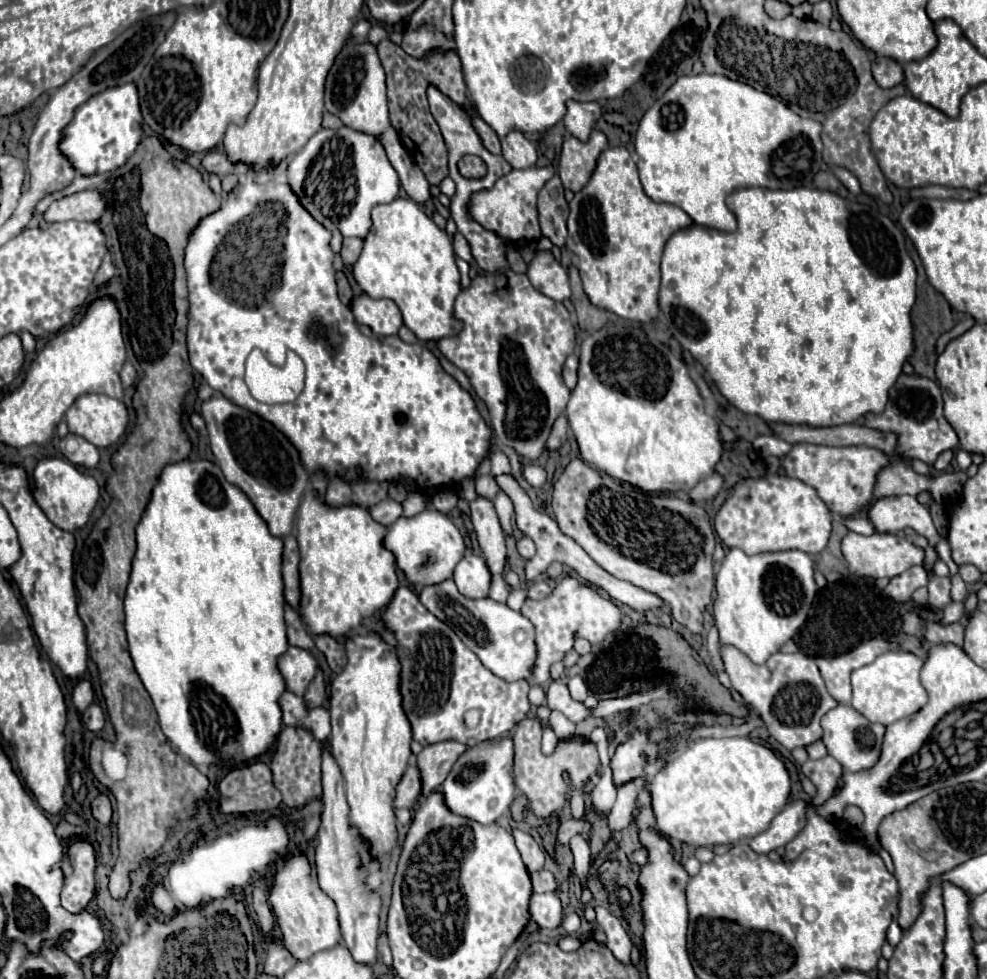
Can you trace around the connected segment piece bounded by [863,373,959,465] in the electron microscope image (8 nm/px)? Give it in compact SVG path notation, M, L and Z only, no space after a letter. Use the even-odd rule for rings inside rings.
M901 373L895 385L889 391L887 407L881 413L867 413L863 417L863 425L877 429L881 433L897 435L897 453L907 459L921 459L927 465L933 465L937 455L945 449L955 449L959 439L949 421L943 415L943 399L941 389L935 381Z

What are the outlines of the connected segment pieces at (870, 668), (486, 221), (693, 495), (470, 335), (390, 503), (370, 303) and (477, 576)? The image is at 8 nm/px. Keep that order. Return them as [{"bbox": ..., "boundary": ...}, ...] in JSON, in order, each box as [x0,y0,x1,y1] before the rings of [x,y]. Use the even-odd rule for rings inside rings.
[{"bbox":[851,651,927,725],"boundary":[[[885,651],[873,663],[857,669],[851,673],[851,687],[853,709],[861,711],[869,721],[891,725],[903,717],[913,715],[927,703],[927,691],[919,681],[923,659],[909,653],[909,651]]]},{"bbox":[467,167,555,241],"boundary":[[[529,167],[529,169],[513,169],[509,175],[503,175],[491,189],[483,189],[471,195],[467,213],[481,227],[497,231],[503,239],[521,241],[521,239],[539,239],[541,229],[537,221],[537,193],[539,189],[555,175],[553,167]]]},{"bbox":[689,473,723,503],"boundary":[[[713,473],[713,475],[709,475],[707,479],[699,481],[699,483],[689,491],[689,499],[691,499],[693,503],[711,501],[711,499],[719,493],[721,483],[723,483],[723,477],[721,477],[721,475],[717,475],[717,473]]]},{"bbox":[439,269,575,461],"boundary":[[[505,269],[471,279],[471,285],[455,299],[455,317],[465,323],[463,331],[439,341],[441,353],[471,379],[475,393],[485,401],[497,439],[531,461],[539,459],[545,451],[545,439],[569,401],[569,389],[561,379],[561,367],[575,347],[575,327],[569,315],[561,301],[537,291],[527,275]]]},{"bbox":[369,499,401,525],"boundary":[[[385,499],[377,505],[373,505],[369,509],[369,515],[381,525],[389,525],[389,523],[393,523],[393,519],[401,517],[401,503],[393,501],[393,499]]]},{"bbox":[353,295,403,335],"boundary":[[[361,295],[353,303],[353,315],[375,335],[395,335],[403,325],[401,311],[391,299],[371,299],[369,295]]]},{"bbox":[453,551,489,599],"boundary":[[[471,551],[465,553],[465,557],[455,567],[453,581],[459,589],[459,593],[467,599],[481,599],[489,595],[489,569],[481,555],[473,555]]]}]

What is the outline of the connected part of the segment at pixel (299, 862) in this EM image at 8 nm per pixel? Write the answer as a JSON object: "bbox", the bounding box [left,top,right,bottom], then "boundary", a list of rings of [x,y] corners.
{"bbox":[269,853,341,959],"boundary":[[[297,853],[289,857],[281,869],[273,875],[273,885],[269,893],[269,905],[275,915],[275,921],[281,929],[285,947],[293,953],[295,959],[309,959],[311,955],[333,949],[341,941],[341,931],[337,923],[337,907],[333,901],[321,891],[315,875],[311,873],[311,865],[305,853]]]}

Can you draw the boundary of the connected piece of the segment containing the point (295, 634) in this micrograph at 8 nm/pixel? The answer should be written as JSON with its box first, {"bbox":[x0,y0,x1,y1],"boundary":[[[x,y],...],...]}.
{"bbox":[285,605,317,657],"boundary":[[[285,605],[285,623],[287,623],[287,641],[289,641],[289,645],[305,649],[305,651],[309,651],[317,657],[317,647],[313,643],[313,637],[309,635],[309,631],[305,629],[299,613],[291,605]]]}

